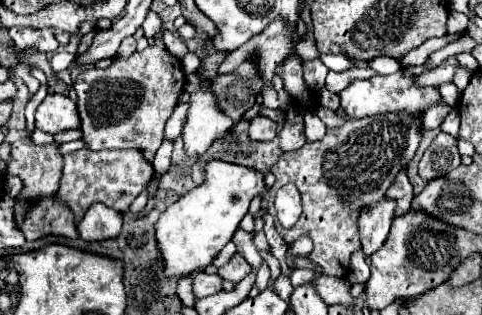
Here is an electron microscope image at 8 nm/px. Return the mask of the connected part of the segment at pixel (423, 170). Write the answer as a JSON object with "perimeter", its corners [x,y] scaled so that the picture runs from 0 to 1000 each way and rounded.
{"perimeter":[[[911,419],[911,432],[894,451],[869,514],[869,559],[878,571],[898,571],[911,565],[919,546],[940,540],[948,521],[956,521],[956,495],[948,483],[948,438]]]}

